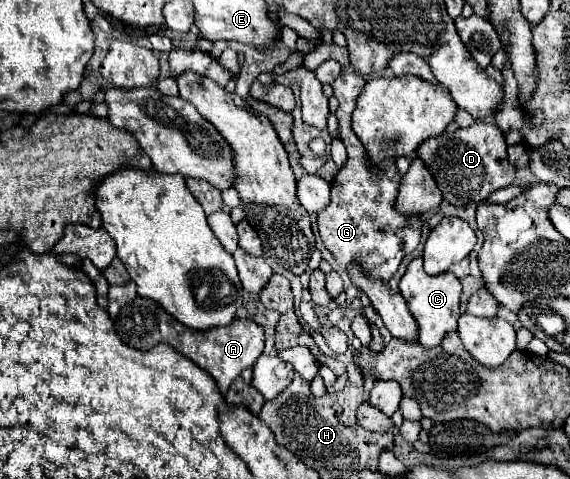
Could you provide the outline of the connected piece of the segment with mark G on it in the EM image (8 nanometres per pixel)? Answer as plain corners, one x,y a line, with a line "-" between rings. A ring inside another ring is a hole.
344,69
332,83
334,97
338,99
336,117
340,123
340,139
346,145
348,161
332,181
332,199
326,211
318,215
318,231
326,249
334,255
336,263
342,269
358,265
364,267
364,271
372,279
388,281
398,271
402,259
410,255
420,243
420,217
418,215
406,217
394,209
398,193
394,159
386,159
386,163
382,165
370,163
360,139
352,131
350,117
364,85
366,77
352,69

